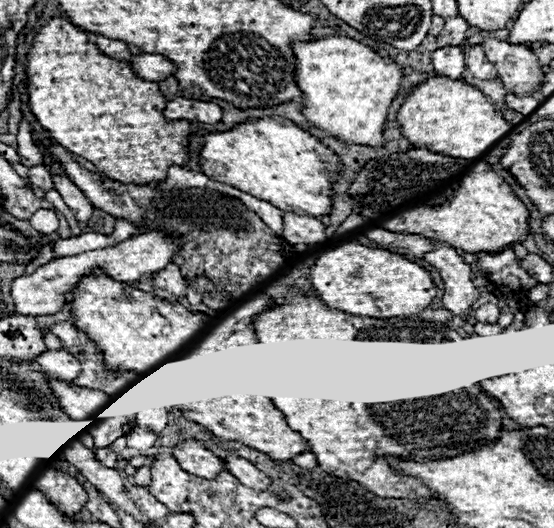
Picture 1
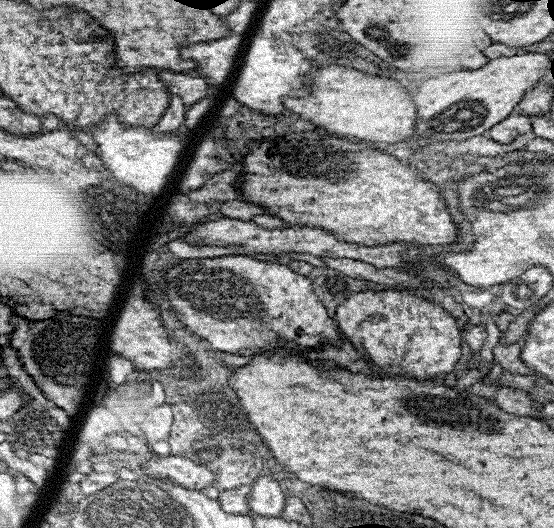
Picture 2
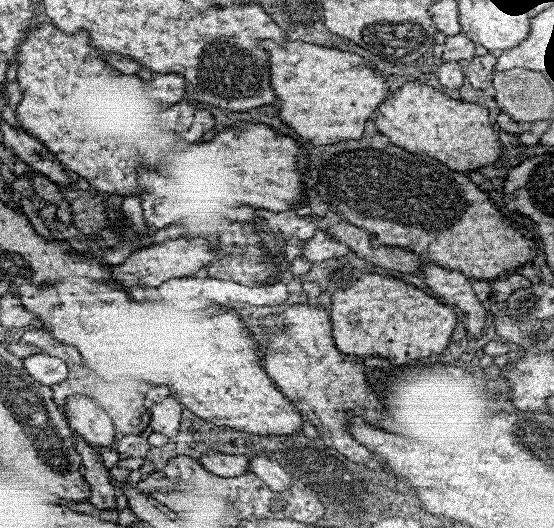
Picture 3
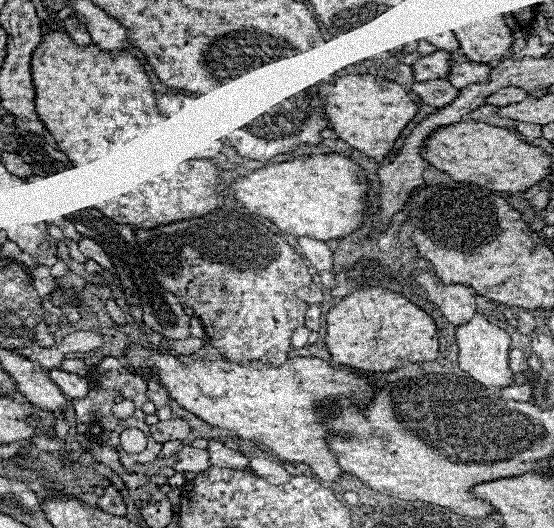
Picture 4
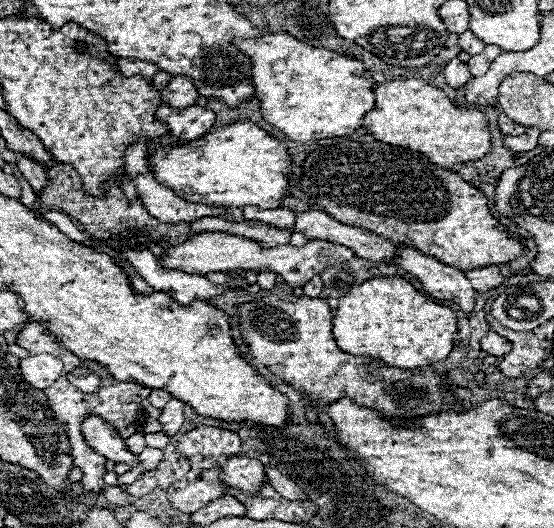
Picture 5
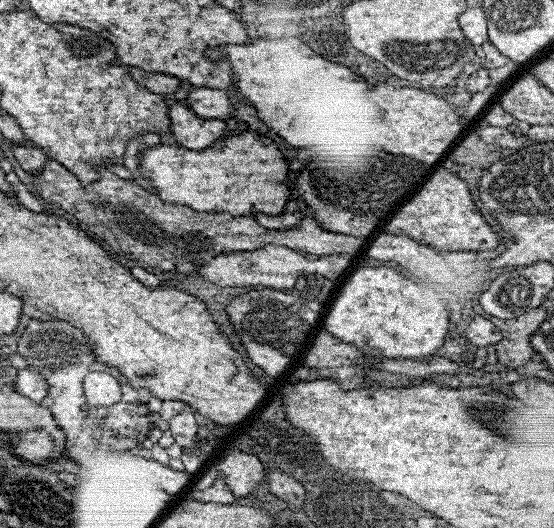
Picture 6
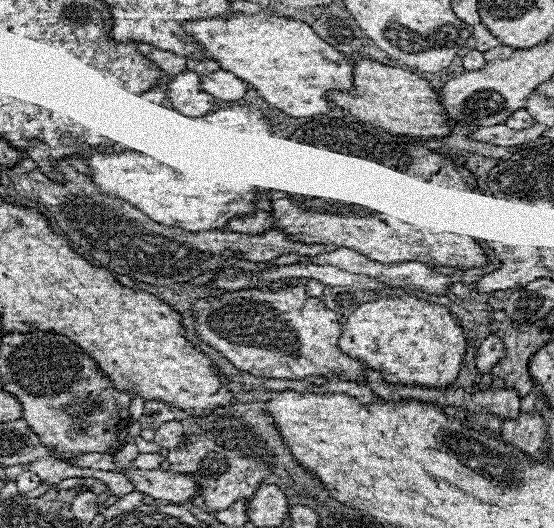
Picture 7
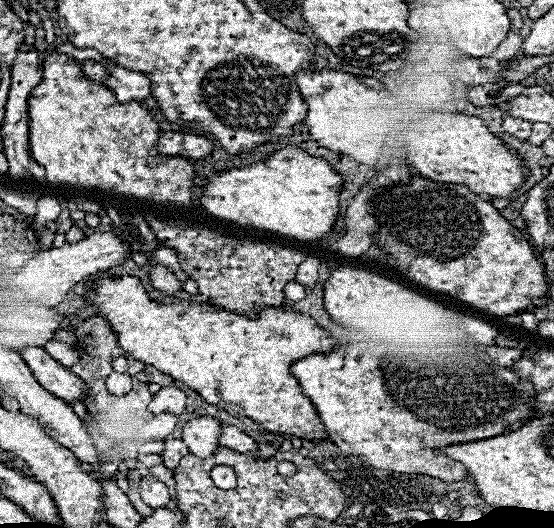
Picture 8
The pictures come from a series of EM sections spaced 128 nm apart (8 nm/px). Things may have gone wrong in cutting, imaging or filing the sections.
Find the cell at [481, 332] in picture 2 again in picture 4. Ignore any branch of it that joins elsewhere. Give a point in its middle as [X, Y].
[518, 363]

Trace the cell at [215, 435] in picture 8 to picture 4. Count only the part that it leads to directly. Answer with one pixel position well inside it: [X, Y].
[190, 460]

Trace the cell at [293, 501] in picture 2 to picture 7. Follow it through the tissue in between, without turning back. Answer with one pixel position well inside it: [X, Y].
[304, 521]

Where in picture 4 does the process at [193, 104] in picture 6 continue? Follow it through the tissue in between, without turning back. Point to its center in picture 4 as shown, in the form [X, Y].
[107, 34]

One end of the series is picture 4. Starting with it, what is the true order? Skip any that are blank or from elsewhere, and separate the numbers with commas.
4, 8, 1, 3, 5, 6, 7, 2

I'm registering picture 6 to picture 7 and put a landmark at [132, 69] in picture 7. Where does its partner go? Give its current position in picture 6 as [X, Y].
[131, 97]

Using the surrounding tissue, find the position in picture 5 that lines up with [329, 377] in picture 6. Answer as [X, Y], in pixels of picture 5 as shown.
[343, 390]

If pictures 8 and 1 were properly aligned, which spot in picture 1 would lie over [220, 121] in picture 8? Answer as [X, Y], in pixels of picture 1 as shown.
[229, 95]

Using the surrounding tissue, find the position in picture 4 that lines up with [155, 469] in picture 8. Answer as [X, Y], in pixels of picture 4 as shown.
[159, 494]

